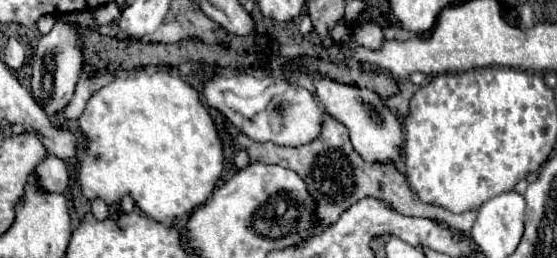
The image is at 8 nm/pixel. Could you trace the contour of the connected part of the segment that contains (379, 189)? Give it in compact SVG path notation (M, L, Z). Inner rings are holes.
M324 115L324 127L322 133L316 141L302 145L302 147L280 147L274 143L258 143L254 139L248 139L246 135L238 135L238 143L242 149L248 151L252 161L262 161L262 163L276 163L288 169L294 169L308 185L308 191L314 195L314 199L318 201L318 219L322 223L336 223L340 219L340 215L352 207L354 203L358 203L364 197L374 197L374 199L384 199L384 203L388 203L388 207L396 207L396 211L400 211L402 215L414 215L414 217L430 217L442 223L448 223L450 227L468 233L472 229L472 223L476 219L476 211L468 211L468 213L450 213L442 207L432 207L422 203L416 193L408 187L406 177L394 167L394 165L380 165L380 163L366 163L352 147L350 137L346 127L332 119L330 115Z

